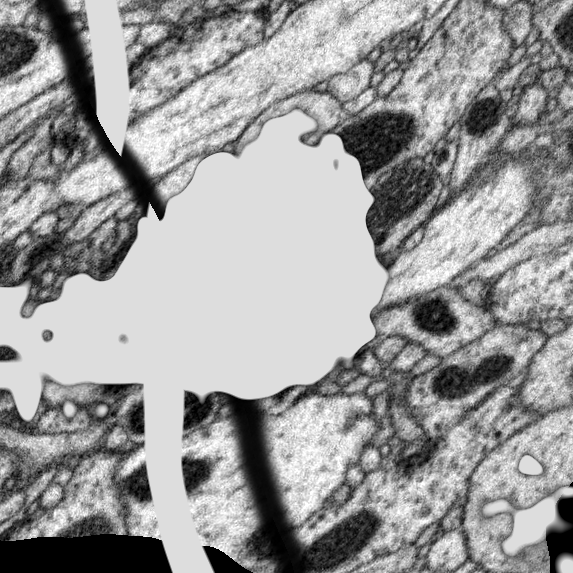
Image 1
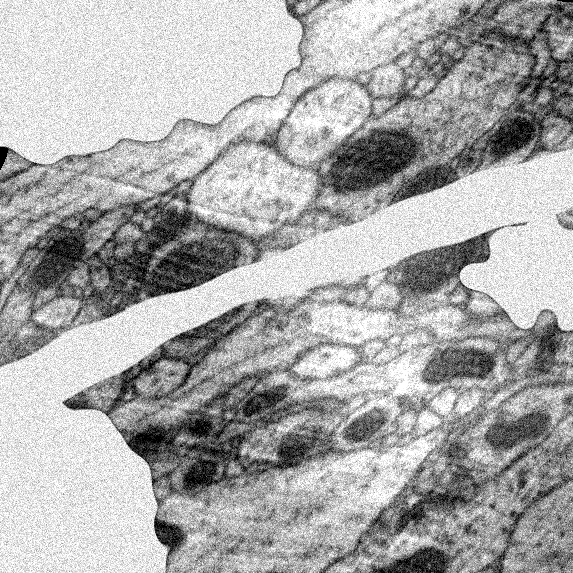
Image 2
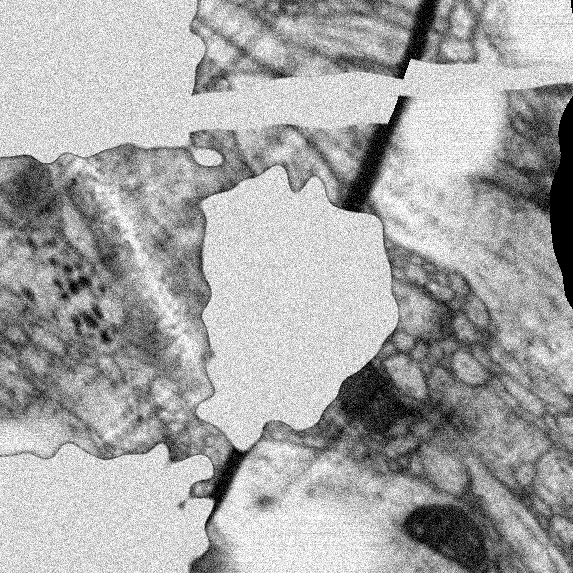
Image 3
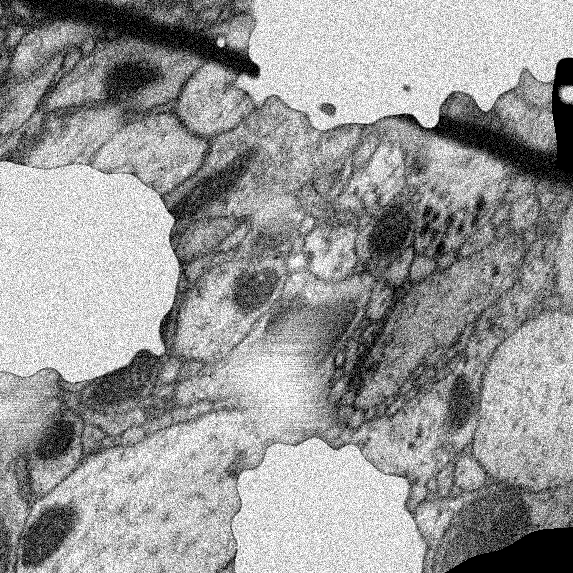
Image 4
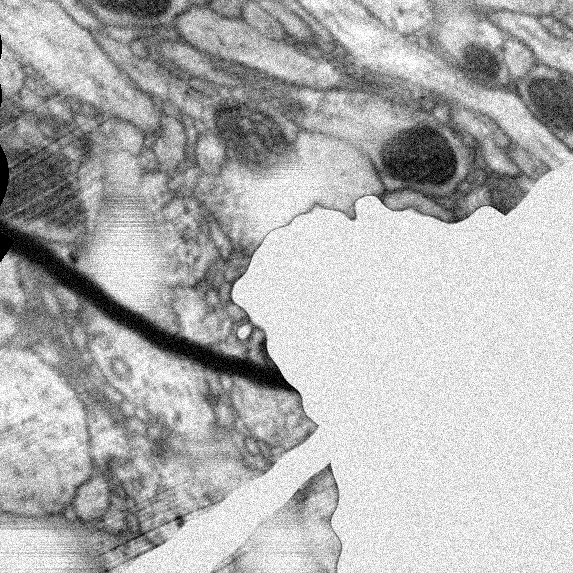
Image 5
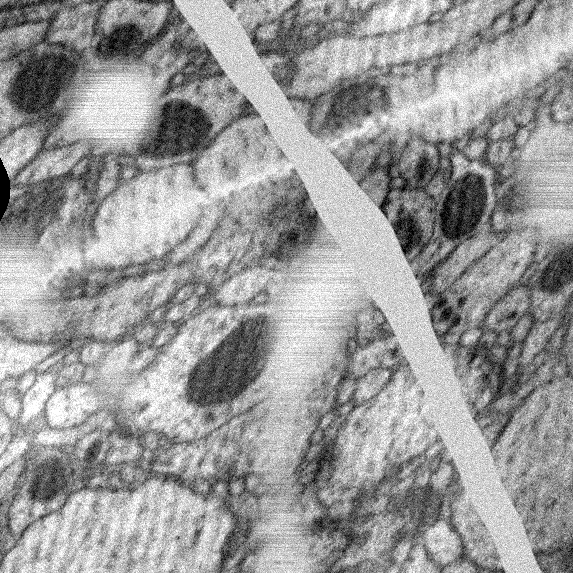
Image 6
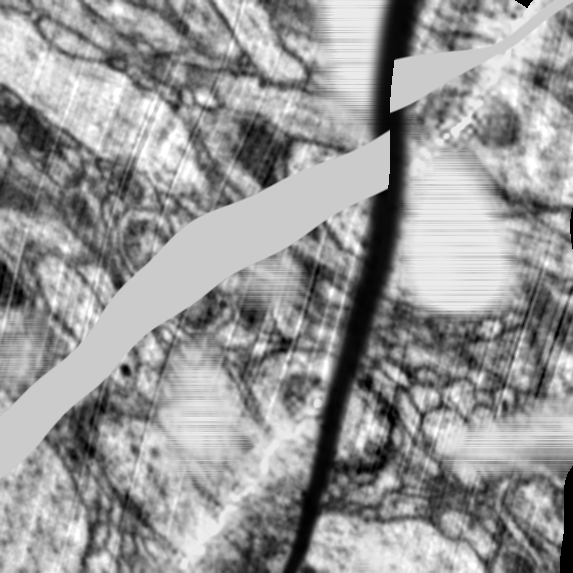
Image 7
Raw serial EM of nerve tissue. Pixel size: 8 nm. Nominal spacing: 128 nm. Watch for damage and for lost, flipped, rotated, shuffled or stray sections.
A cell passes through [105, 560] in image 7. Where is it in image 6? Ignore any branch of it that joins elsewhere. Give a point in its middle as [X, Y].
[440, 543]

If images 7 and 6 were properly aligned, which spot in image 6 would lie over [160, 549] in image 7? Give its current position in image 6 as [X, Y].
[370, 513]

